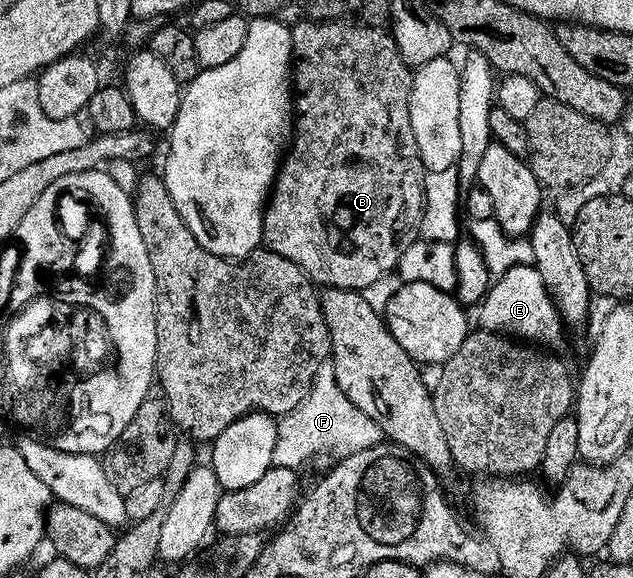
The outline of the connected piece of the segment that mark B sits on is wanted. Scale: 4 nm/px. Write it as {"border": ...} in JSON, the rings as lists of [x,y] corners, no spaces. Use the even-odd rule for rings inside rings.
{"border":[[[298,22],[293,31],[293,76],[295,87],[295,133],[291,149],[286,153],[277,181],[265,208],[264,245],[270,254],[278,254],[295,264],[309,277],[309,281],[330,290],[356,290],[362,292],[375,280],[392,275],[400,267],[401,258],[412,242],[418,241],[421,213],[425,210],[425,175],[427,173],[419,144],[415,140],[415,128],[411,128],[411,92],[414,71],[399,56],[392,33],[381,28],[335,22]]]}

